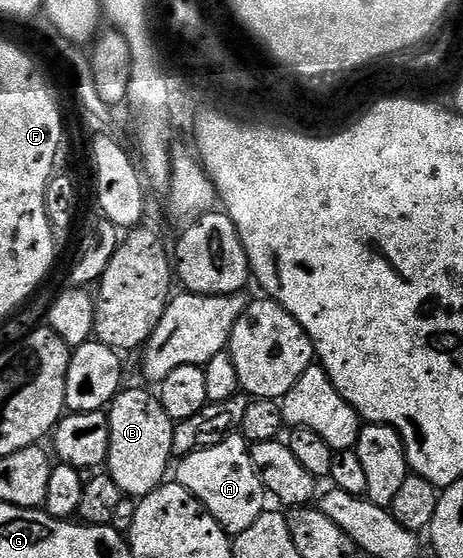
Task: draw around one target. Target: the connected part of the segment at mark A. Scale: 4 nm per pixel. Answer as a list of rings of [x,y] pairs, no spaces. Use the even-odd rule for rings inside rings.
[[[239,434],[227,436],[214,446],[179,457],[174,468],[174,480],[224,527],[229,537],[235,538],[250,530],[250,526],[254,526],[254,522],[258,522],[258,518],[266,511],[265,486],[252,461],[250,445]]]

